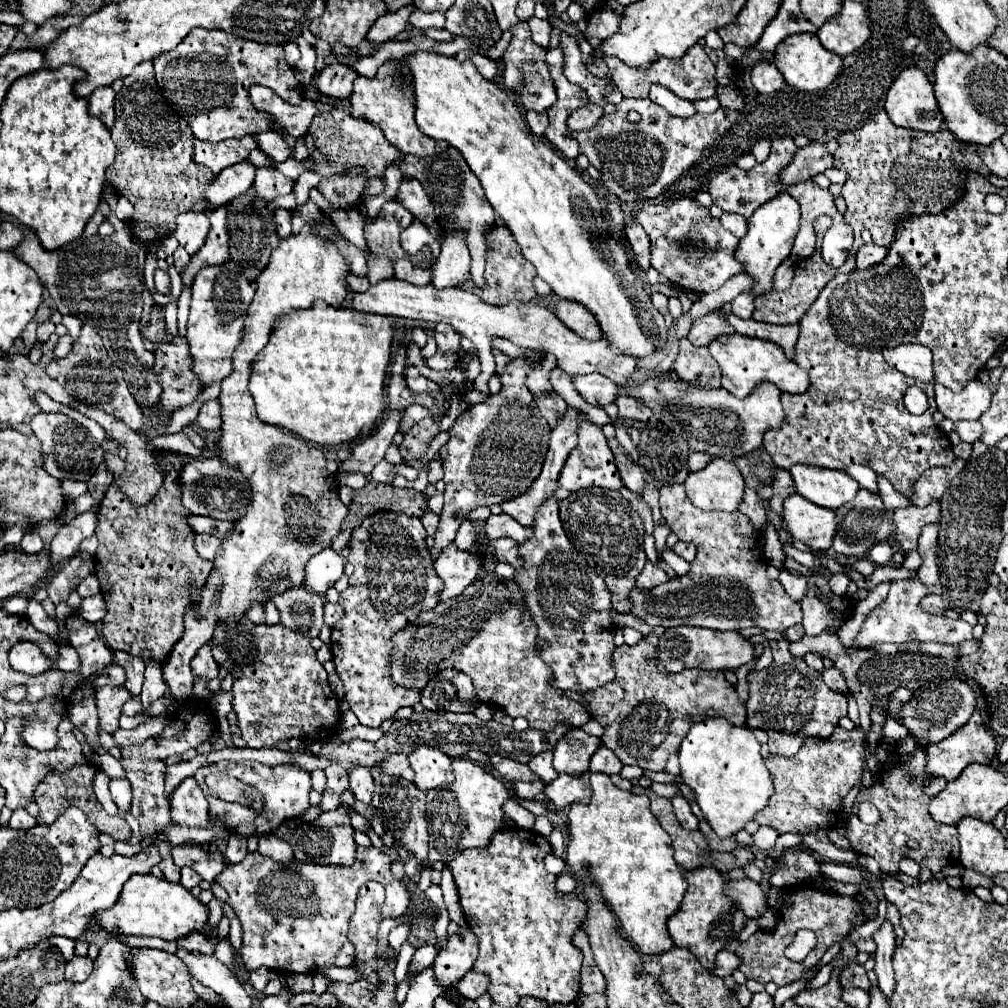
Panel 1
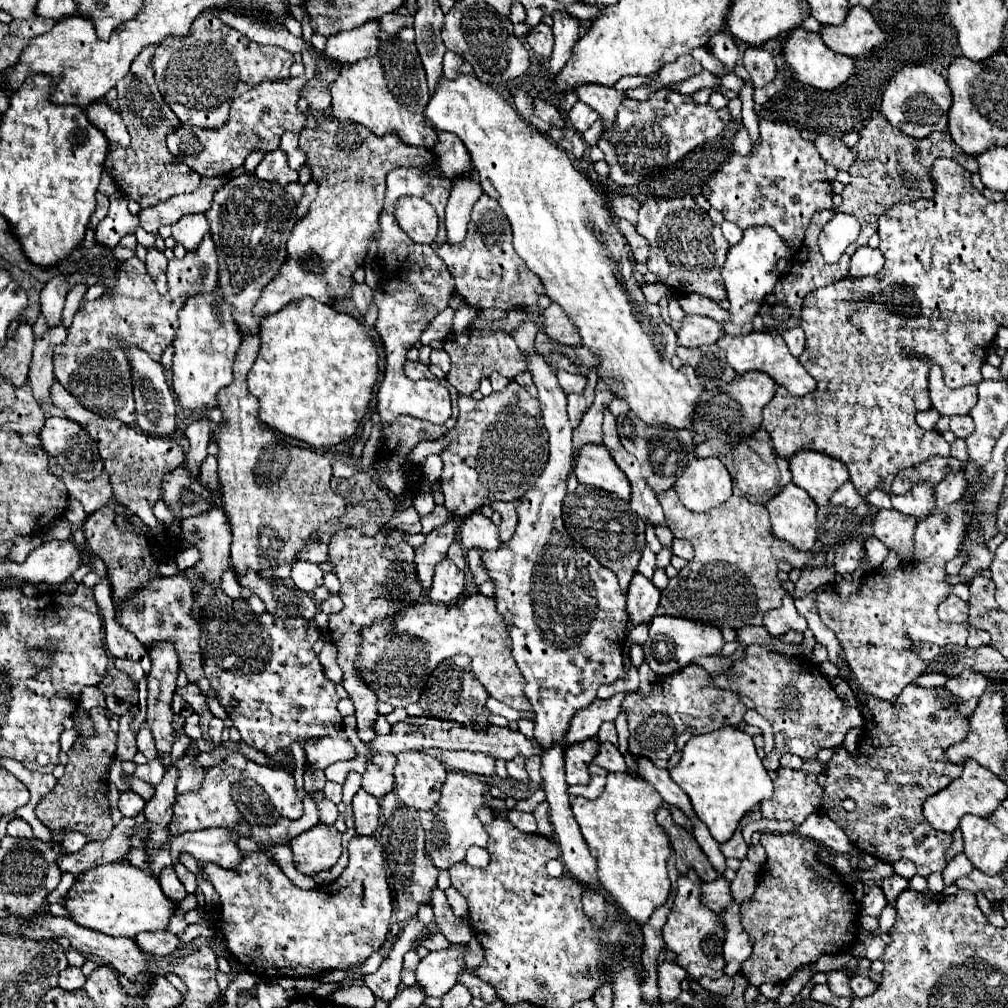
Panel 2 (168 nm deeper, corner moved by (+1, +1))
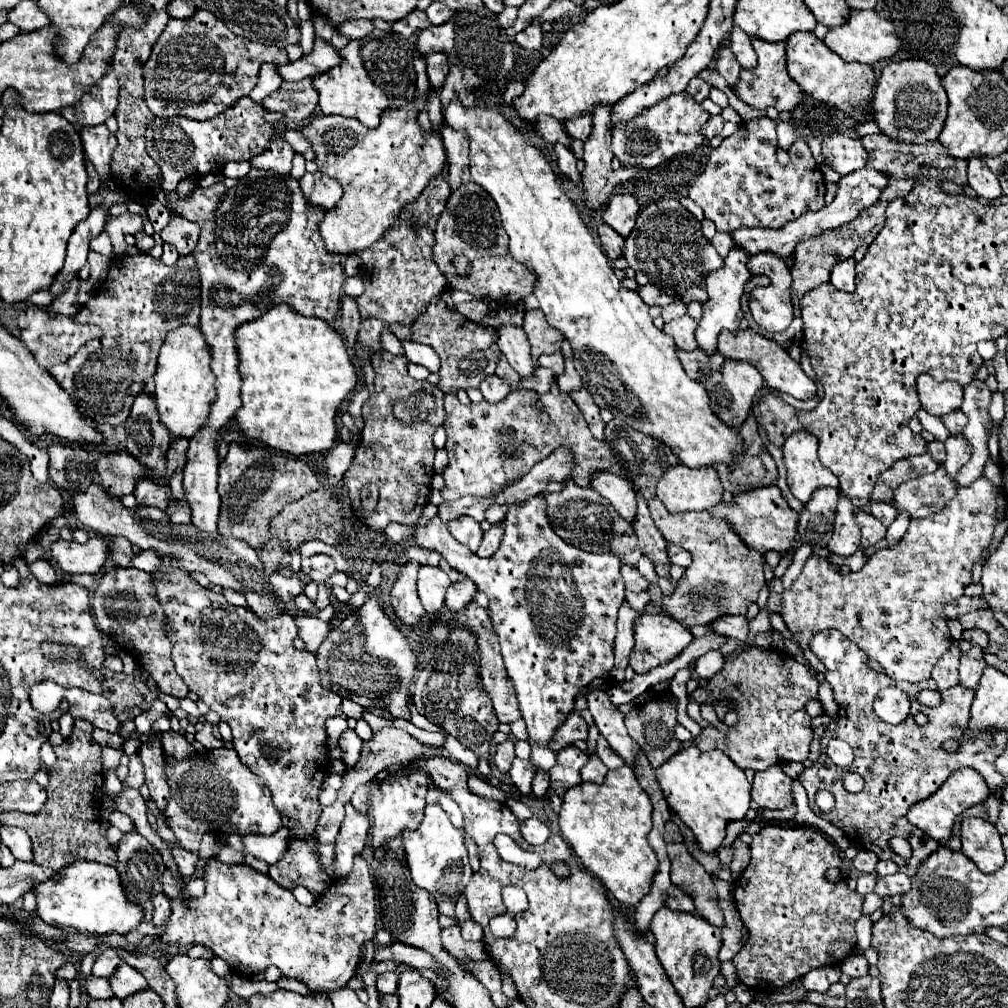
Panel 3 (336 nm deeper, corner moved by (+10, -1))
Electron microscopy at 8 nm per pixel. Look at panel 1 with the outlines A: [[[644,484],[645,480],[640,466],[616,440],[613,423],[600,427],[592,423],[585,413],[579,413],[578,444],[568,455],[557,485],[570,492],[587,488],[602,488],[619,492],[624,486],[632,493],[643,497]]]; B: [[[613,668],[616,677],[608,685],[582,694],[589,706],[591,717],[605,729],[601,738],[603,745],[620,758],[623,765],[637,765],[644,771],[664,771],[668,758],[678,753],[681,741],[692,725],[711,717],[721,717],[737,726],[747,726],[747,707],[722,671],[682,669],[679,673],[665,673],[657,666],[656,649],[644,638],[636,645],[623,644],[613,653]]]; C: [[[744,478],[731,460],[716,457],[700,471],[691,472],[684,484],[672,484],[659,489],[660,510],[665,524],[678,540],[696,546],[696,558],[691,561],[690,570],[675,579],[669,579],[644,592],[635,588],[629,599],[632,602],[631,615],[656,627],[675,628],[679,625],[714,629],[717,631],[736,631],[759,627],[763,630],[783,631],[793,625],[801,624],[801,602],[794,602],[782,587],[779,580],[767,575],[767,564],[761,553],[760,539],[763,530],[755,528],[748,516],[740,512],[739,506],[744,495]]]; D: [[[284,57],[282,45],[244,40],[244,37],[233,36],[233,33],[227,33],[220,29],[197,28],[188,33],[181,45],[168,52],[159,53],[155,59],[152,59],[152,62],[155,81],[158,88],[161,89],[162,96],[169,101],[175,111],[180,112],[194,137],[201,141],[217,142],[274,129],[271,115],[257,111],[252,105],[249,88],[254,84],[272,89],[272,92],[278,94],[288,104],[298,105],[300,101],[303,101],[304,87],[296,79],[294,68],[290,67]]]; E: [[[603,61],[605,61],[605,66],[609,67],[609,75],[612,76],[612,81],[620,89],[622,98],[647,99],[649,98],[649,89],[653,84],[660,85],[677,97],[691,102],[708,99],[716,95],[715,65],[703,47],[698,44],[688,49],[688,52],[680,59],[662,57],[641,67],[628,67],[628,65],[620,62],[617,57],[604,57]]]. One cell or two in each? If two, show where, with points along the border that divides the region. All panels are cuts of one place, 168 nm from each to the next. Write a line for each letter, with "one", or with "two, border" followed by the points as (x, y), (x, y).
A: two, border (602, 427), (601, 431), (612, 453), (623, 485)
B: one
C: two, border (684, 484), (683, 487), (687, 498), (702, 510), (731, 511), (735, 508), (738, 509)
D: one
E: one

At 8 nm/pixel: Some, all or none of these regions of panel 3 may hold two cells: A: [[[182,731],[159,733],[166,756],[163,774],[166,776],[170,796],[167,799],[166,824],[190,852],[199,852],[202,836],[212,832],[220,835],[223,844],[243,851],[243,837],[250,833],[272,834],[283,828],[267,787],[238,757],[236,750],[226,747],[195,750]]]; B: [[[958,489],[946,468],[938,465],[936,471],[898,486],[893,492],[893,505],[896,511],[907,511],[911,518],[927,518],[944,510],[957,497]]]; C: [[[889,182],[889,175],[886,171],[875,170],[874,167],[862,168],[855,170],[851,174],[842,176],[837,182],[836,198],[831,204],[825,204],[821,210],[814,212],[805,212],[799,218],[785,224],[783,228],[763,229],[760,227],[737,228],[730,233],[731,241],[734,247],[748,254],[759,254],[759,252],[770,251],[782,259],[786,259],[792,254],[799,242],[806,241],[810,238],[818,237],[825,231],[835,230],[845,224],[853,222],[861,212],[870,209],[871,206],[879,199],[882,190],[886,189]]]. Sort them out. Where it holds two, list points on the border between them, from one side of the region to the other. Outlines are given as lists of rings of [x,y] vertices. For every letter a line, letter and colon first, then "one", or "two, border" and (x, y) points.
A: two, border (195, 750), (187, 758), (175, 760), (166, 757)
B: one
C: one

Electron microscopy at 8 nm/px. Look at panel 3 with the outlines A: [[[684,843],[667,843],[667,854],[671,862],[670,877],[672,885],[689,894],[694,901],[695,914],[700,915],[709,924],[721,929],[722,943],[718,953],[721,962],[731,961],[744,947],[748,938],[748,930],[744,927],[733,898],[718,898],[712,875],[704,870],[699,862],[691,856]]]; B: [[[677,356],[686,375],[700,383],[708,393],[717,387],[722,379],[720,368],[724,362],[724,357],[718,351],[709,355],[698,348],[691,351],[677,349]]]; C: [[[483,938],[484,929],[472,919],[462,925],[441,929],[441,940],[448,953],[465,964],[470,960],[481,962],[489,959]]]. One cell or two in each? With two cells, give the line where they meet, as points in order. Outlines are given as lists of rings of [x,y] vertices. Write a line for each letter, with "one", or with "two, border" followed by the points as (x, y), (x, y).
A: two, border (719, 899), (718, 904), (724, 918), (724, 924), (720, 928)
B: one
C: two, border (460, 925), (460, 934), (466, 940), (482, 941)

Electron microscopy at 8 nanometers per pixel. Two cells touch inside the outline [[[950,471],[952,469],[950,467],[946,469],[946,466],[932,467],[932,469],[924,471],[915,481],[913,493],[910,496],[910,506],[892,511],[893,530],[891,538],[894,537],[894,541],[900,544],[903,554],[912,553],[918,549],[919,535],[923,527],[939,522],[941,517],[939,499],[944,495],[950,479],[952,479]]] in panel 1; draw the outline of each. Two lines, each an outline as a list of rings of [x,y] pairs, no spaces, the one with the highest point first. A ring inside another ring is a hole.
[[[946,466],[932,467],[924,471],[915,481],[913,493],[910,496],[911,504],[924,508],[932,503],[932,500],[939,500],[952,479],[950,471],[952,469],[950,467],[946,469]]]
[[[939,500],[920,508],[910,504],[905,508],[892,511],[892,537],[900,544],[903,554],[916,551],[919,546],[919,535],[923,527],[939,522],[941,517]]]

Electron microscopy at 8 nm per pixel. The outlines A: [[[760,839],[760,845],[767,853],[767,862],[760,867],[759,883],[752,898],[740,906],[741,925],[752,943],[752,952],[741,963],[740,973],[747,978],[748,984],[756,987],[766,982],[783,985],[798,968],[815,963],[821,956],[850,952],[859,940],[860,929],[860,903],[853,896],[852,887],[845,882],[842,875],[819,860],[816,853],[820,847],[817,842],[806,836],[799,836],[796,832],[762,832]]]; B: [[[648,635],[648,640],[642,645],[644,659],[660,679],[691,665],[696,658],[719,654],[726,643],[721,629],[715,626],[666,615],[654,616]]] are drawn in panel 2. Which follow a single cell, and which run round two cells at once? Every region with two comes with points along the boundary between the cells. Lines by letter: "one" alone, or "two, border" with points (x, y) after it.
A: one
B: one

